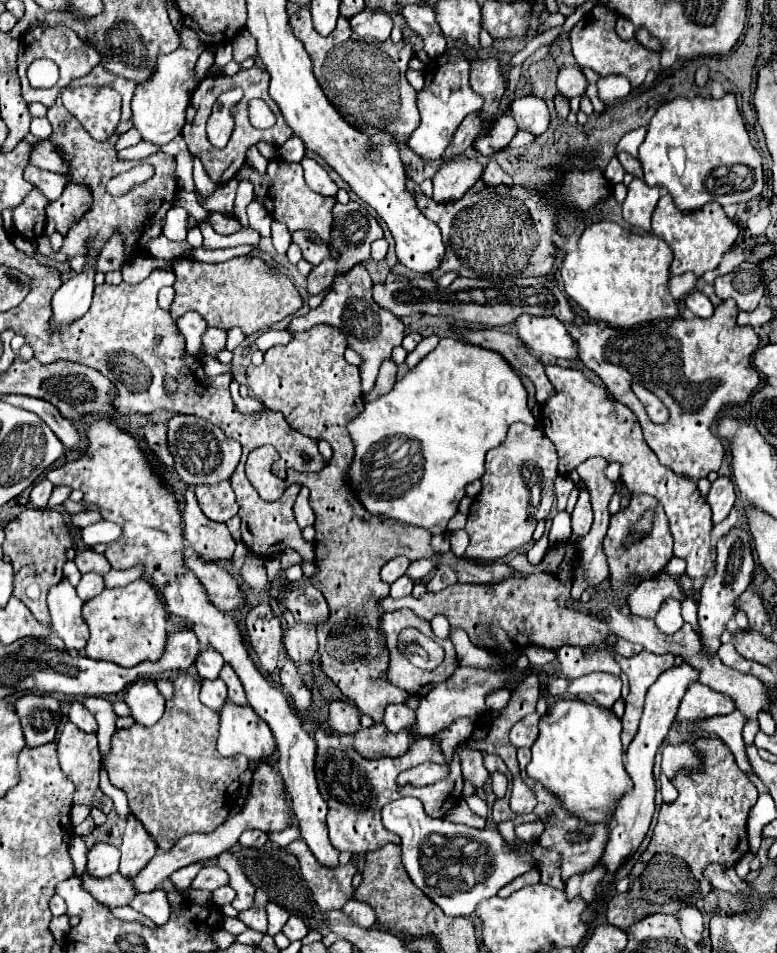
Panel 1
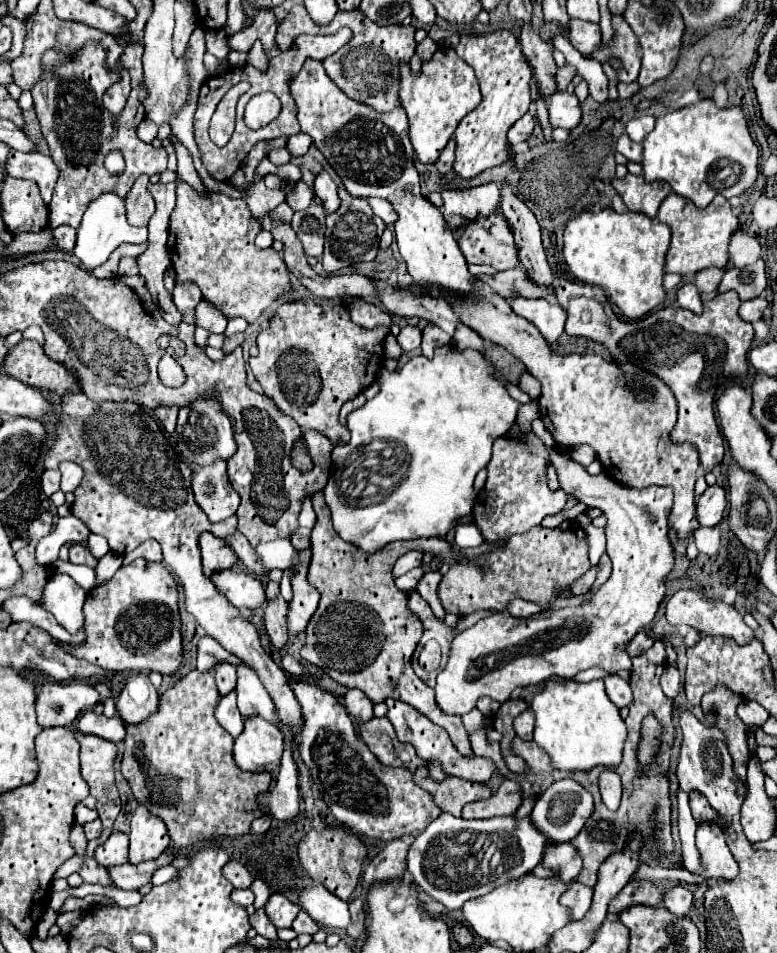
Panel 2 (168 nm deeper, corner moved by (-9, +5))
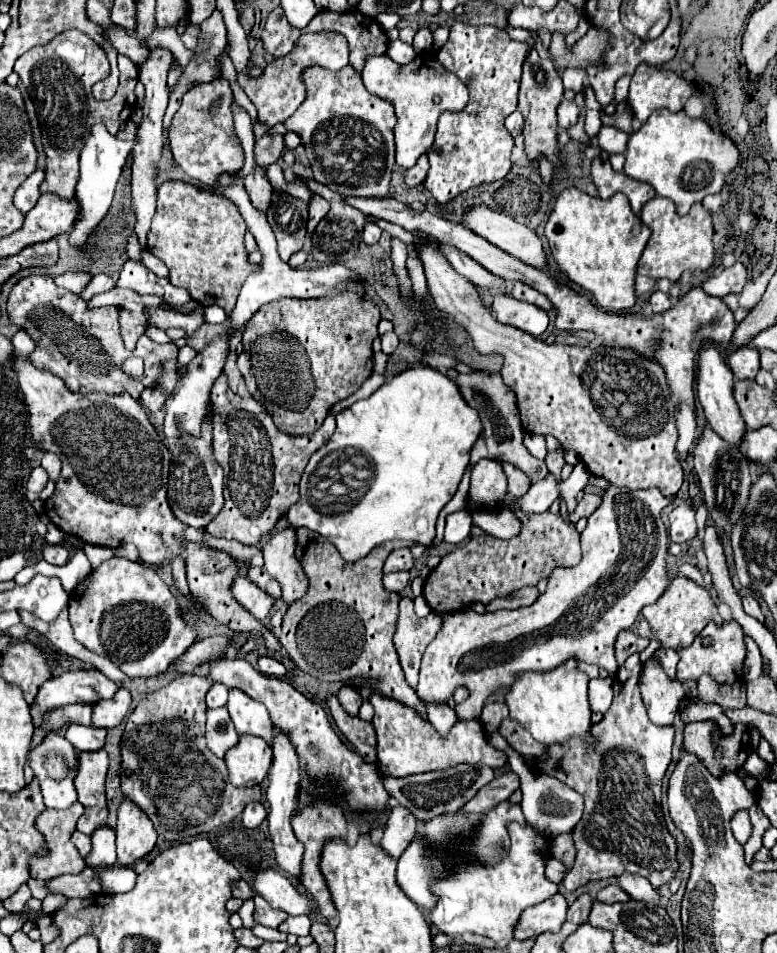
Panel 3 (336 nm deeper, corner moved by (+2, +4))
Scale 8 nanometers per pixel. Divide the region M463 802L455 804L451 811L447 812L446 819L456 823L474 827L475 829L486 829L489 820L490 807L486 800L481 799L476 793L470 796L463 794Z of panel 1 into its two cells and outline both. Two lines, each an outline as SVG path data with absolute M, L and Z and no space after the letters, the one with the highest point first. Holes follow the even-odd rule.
M476 793L470 796L463 794L463 803L467 804L473 813L477 813L480 817L489 820L490 807L487 805L486 800L481 799Z
M460 802L455 804L455 807L451 808L451 811L447 812L446 819L456 823L467 825L467 827L474 827L475 829L486 829L487 820L484 817L480 817L477 813L473 813L469 809L468 805Z

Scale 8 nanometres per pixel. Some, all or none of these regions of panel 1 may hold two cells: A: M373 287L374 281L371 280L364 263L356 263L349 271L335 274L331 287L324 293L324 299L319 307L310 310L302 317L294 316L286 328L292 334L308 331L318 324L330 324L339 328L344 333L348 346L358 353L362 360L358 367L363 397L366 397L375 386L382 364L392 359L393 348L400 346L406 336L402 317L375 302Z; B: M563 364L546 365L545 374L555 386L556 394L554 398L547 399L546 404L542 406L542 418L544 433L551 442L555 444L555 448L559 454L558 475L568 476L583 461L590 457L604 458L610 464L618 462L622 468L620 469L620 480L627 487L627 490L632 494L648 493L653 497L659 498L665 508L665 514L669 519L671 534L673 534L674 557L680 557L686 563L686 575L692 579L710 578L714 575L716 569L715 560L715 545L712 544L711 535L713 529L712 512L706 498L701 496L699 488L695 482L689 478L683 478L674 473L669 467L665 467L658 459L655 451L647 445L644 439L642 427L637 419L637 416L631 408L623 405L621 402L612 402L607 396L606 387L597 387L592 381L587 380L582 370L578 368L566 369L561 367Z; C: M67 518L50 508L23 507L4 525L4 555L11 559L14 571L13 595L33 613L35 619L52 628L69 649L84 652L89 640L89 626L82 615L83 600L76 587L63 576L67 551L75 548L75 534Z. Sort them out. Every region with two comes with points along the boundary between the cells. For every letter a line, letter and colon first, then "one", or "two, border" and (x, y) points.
A: one
B: one
C: two, border (63, 579), (57, 582), (48, 591), (46, 596), (52, 627)

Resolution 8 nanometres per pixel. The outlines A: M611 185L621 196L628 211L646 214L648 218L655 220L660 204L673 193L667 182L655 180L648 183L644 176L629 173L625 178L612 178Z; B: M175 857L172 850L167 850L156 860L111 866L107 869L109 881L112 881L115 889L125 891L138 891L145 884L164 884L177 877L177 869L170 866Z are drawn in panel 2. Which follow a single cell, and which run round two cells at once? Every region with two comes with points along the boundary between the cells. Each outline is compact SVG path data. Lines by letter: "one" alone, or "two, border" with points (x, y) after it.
A: one
B: two, border (169, 865), (158, 867), (150, 876), (151, 882)

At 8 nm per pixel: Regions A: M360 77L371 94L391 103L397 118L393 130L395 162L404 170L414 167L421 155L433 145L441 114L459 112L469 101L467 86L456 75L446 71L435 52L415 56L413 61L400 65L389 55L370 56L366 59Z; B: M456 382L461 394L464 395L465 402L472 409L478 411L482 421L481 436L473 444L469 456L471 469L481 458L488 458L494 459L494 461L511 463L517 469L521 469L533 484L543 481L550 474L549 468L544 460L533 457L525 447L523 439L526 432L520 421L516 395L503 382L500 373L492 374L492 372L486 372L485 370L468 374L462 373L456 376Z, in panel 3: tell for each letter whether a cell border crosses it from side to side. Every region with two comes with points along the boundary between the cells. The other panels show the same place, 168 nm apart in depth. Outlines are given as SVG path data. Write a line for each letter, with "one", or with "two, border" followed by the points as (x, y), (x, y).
A: one
B: one

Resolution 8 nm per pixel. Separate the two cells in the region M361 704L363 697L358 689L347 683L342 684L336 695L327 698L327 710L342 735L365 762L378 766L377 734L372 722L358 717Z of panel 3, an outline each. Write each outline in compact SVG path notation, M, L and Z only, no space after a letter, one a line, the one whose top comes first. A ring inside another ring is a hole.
M342 684L339 692L336 693L337 700L341 704L341 707L349 713L349 715L355 717L358 716L361 704L363 704L363 697L358 693L358 689L353 685Z
M331 695L327 698L327 710L336 723L342 735L351 744L356 753L359 753L365 762L374 766L378 766L377 757L377 734L374 731L374 726L370 721L358 716L351 716L339 703L336 695Z

